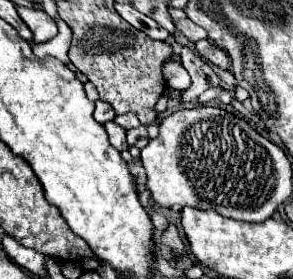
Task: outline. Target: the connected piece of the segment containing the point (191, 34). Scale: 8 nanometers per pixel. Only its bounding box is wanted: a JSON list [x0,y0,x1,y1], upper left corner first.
[174,18,208,42]

